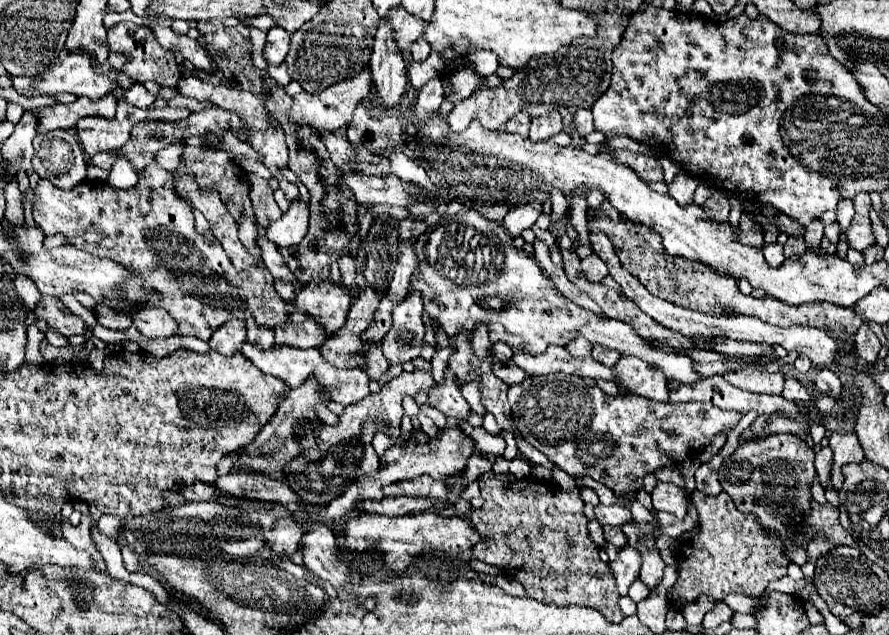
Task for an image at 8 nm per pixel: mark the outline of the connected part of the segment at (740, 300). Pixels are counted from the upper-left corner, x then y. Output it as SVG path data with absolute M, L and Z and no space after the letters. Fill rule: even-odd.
M602 201L602 205L598 209L594 209L594 213L588 211L586 221L588 221L590 233L606 233L608 235L618 259L622 261L622 265L626 267L628 273L632 273L652 295L666 299L674 305L682 305L682 307L688 307L694 311L706 311L706 313L714 313L714 315L722 315L724 311L736 311L740 315L752 315L752 317L758 317L758 319L778 325L778 327L790 327L796 323L804 323L804 325L814 325L820 329L834 329L834 325L842 325L842 329L846 329L850 333L850 343L854 341L854 333L862 325L862 317L854 311L854 307L840 307L834 303L830 303L830 305L828 303L806 303L806 305L802 305L802 309L796 309L796 307L786 305L786 303L772 299L772 297L764 297L764 299L754 299L752 295L746 297L740 293L736 279L726 277L726 275L718 275L718 273L714 273L714 269L710 269L708 265L702 265L698 261L686 261L686 257L668 255L664 251L662 237L654 229L650 229L642 223L634 223L634 221L624 219L610 205L610 201Z

